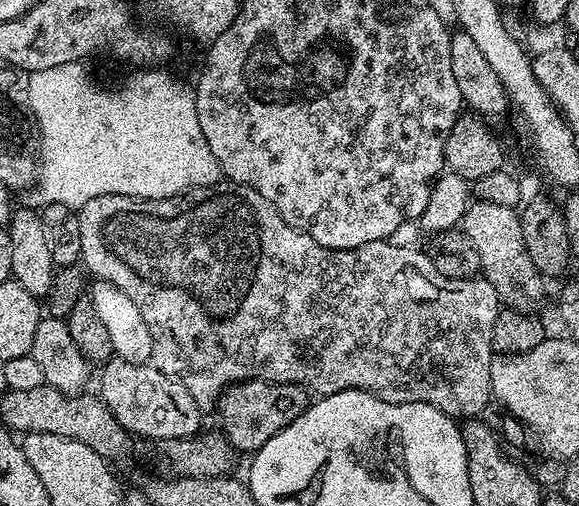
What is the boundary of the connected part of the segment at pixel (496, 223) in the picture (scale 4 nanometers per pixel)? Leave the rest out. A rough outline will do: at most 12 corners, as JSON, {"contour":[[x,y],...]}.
{"contour":[[474,200],[459,228],[507,309],[536,314],[546,282],[518,210]]}

